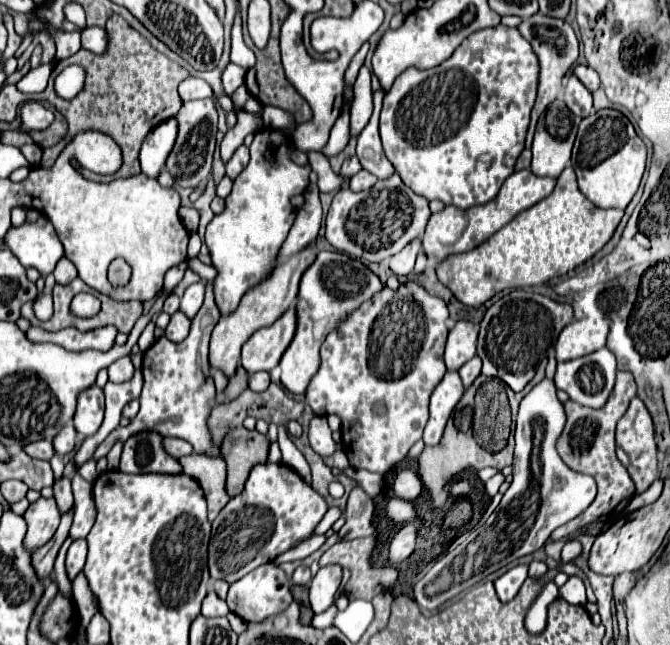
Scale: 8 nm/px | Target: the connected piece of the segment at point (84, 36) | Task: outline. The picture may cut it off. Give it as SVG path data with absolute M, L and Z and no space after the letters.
M87 27L81 31L81 47L93 53L103 53L105 49L105 29L101 27Z

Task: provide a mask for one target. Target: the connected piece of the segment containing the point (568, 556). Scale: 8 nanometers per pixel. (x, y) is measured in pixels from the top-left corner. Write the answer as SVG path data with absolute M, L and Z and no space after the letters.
M569 539L562 549L563 564L573 561L582 552L581 544L576 539Z

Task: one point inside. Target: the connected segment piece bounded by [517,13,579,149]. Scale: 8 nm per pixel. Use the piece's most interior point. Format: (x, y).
(554, 42)

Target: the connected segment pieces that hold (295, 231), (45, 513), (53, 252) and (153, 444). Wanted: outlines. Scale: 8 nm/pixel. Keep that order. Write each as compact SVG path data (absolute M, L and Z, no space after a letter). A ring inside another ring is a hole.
M309 185L303 193L305 203L299 207L299 213L295 217L295 223L281 247L279 257L287 259L307 245L311 245L317 239L319 227L321 227L321 201L319 201L319 189L317 185Z
M39 497L31 505L23 513L25 523L27 523L27 533L25 533L25 539L23 539L23 547L27 551L43 547L55 535L55 529L59 525L59 517L61 517L53 497L51 499ZM31 505L33 505L33 509L31 509Z
M43 215L33 223L11 227L5 235L5 247L13 251L23 267L35 267L43 277L51 273L63 257L63 245L51 221Z
M139 433L131 437L121 455L123 473L163 473L177 475L181 465L177 459L167 455L161 445L161 435L157 433Z

